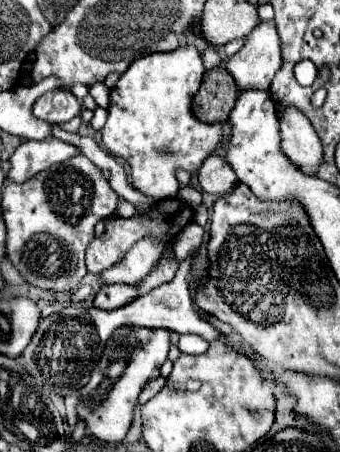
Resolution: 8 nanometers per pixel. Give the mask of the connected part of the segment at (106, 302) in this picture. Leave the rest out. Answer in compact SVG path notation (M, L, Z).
M103 285L93 301L97 309L113 311L117 307L123 307L125 303L131 303L137 299L137 289L133 285Z

